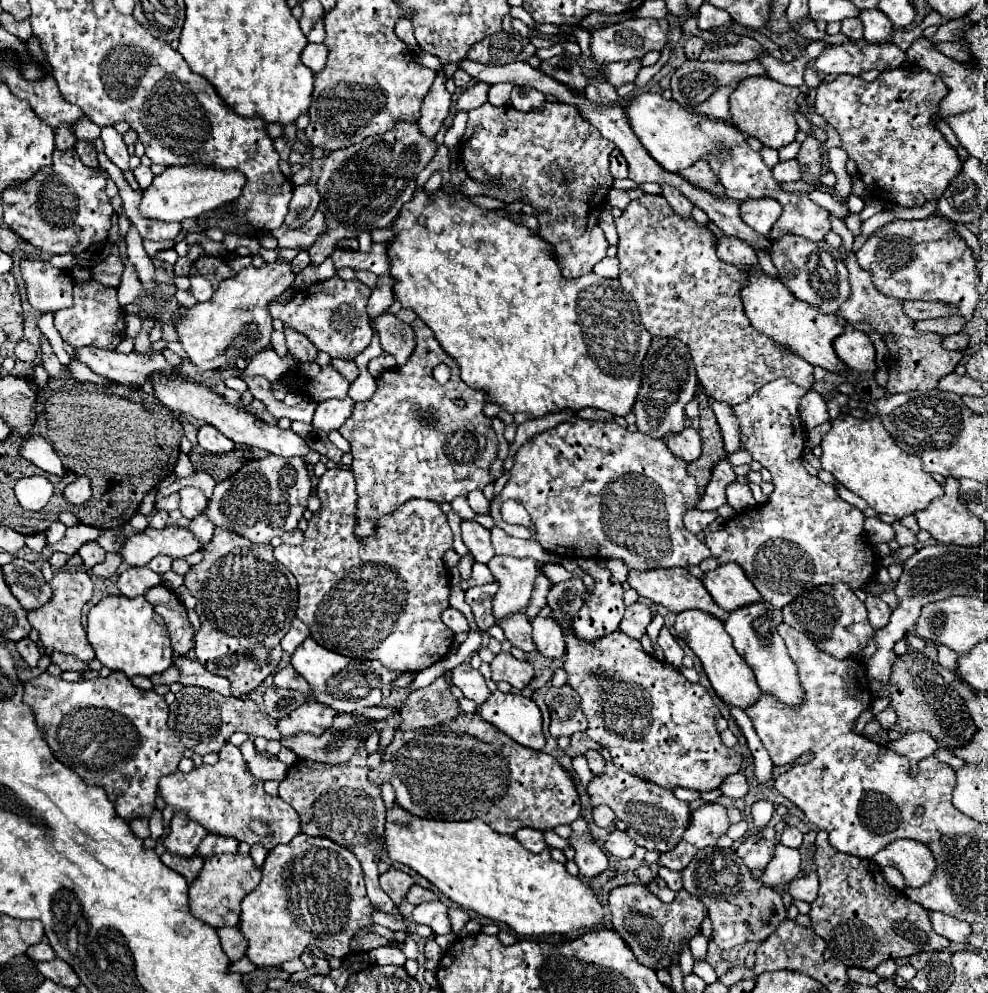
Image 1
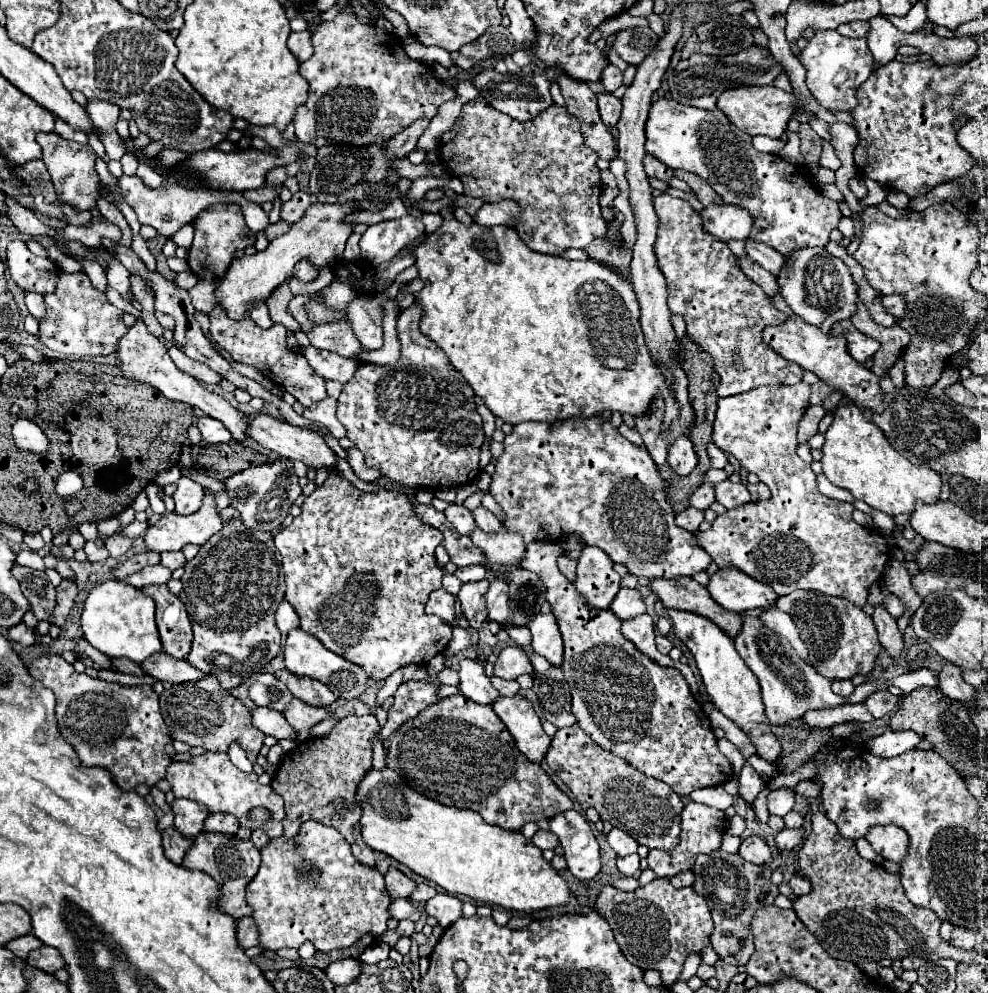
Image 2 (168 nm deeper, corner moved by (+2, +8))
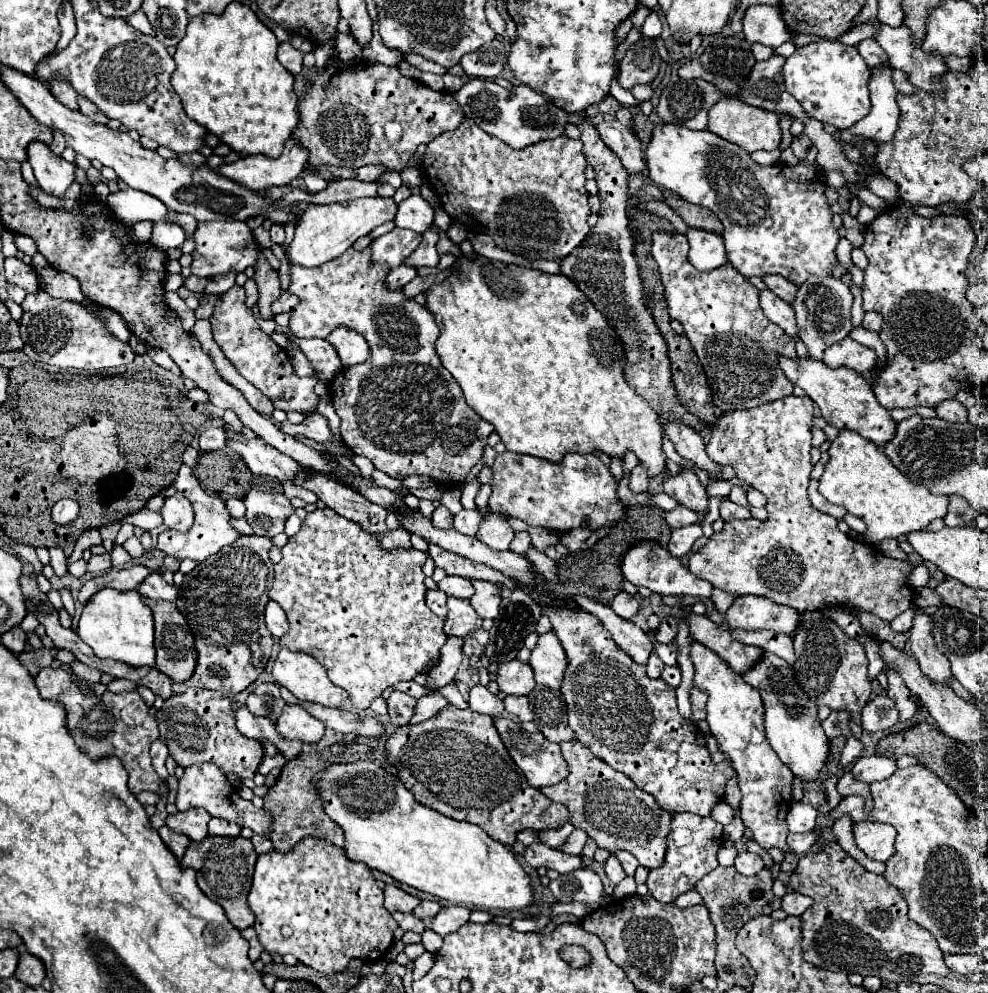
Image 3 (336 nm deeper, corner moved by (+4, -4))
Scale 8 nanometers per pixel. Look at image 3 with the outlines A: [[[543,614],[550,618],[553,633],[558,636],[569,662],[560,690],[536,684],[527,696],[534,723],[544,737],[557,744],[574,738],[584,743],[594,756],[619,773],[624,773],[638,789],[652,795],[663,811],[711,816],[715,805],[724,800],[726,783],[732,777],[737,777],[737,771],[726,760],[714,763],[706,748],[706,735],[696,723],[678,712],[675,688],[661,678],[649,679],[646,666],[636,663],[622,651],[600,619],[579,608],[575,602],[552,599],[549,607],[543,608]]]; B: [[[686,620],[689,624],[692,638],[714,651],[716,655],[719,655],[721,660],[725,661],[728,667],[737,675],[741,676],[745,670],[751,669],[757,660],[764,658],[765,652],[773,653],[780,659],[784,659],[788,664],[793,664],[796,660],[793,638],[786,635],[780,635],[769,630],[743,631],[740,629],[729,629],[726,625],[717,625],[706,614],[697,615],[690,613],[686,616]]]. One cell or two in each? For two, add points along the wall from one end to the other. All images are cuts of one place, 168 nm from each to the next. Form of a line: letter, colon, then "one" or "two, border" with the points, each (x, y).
A: two, border (560, 690), (566, 708), (568, 724), (575, 737)
B: two, border (728, 628), (729, 634), (735, 640), (757, 646), (764, 652)

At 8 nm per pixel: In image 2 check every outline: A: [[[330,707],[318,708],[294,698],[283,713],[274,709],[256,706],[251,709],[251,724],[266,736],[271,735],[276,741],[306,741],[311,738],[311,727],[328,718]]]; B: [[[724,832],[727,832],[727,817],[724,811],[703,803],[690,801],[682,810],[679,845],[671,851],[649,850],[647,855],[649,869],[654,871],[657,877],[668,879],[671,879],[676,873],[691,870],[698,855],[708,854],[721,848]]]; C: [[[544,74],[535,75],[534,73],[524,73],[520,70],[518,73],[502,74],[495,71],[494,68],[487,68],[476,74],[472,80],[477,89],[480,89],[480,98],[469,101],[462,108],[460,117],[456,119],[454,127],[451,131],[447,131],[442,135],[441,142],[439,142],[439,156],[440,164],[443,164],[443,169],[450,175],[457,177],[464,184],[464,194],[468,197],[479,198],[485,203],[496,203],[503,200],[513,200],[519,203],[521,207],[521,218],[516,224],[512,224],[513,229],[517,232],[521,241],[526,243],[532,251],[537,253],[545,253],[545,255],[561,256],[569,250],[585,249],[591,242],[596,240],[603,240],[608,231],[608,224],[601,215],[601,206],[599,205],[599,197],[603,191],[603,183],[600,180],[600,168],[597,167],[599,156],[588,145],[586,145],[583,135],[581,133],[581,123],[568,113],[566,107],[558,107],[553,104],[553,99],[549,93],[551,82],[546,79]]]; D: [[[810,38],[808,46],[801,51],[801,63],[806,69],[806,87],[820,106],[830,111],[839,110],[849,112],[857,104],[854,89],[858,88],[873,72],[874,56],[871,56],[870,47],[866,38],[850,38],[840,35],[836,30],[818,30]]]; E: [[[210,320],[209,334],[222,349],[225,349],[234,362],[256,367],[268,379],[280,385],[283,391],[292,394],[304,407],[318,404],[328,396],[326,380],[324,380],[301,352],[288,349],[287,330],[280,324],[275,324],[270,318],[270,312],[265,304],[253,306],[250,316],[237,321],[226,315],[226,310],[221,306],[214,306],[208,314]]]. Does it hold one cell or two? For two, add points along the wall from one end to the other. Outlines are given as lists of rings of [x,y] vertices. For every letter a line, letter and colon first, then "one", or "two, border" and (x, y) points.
A: two, border (283, 713), (282, 716), (294, 730), (297, 740)
B: one
C: two, border (480, 98), (482, 97), (497, 110), (518, 120), (527, 120), (553, 104)
D: one
E: two, border (250, 316), (263, 328), (270, 328), (274, 323)

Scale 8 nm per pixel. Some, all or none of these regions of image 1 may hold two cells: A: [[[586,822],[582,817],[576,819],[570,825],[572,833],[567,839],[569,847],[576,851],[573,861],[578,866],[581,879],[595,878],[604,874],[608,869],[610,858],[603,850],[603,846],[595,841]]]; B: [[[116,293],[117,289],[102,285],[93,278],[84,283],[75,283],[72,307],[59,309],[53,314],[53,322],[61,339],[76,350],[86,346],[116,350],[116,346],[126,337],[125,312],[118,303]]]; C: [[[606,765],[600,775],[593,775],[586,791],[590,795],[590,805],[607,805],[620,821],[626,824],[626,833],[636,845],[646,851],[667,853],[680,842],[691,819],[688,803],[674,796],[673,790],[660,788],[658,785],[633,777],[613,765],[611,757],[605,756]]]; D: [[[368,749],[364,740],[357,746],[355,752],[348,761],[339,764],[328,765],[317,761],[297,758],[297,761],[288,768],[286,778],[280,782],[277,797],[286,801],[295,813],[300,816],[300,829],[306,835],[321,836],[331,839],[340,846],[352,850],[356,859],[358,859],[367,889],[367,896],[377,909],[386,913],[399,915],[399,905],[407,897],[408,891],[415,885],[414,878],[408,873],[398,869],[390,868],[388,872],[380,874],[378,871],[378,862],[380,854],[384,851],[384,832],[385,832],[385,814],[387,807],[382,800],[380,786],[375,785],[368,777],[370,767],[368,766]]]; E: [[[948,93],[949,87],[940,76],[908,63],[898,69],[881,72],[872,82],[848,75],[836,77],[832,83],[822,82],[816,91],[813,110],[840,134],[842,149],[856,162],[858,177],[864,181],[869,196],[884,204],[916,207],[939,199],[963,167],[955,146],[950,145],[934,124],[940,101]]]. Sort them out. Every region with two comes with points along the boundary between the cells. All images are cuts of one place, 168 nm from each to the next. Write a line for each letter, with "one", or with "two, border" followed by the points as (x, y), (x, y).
A: one
B: one
C: one
D: two, border (380, 874), (378, 878), (380, 887), (391, 902), (397, 906)
E: one

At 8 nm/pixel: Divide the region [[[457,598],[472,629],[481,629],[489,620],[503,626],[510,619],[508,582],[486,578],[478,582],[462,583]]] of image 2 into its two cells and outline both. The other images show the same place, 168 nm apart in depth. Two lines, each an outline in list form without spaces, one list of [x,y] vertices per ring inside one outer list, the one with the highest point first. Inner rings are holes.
[[[490,578],[478,582],[462,583],[457,598],[459,599],[463,615],[467,618],[470,628],[479,630],[489,622],[485,603]]]
[[[490,579],[485,603],[489,620],[496,621],[500,626],[507,624],[511,616],[508,582]]]

